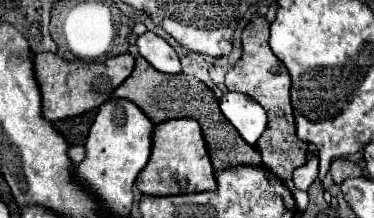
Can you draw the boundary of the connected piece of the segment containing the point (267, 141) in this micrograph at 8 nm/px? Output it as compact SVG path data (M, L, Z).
M252 17L252 21L242 31L242 57L234 63L234 67L226 73L226 87L228 91L242 91L254 101L258 101L266 115L268 125L262 137L256 143L256 149L262 155L264 165L278 175L282 181L290 181L294 169L302 167L306 163L306 143L296 137L294 129L294 115L290 107L290 75L286 67L274 57L274 53L268 47L268 21L266 17Z

